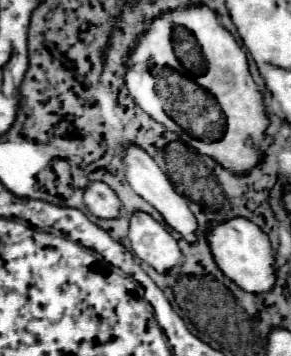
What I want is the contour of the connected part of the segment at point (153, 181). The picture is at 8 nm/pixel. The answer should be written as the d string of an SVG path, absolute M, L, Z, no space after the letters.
M129 146L127 152L125 152L125 174L127 174L127 180L131 184L131 188L143 198L147 200L161 216L163 220L167 222L169 228L173 228L175 232L179 232L179 236L189 242L189 244L195 244L197 242L197 218L195 214L189 210L189 202L175 190L175 186L171 184L171 180L167 178L167 174L155 164L155 160L141 148L137 146Z

